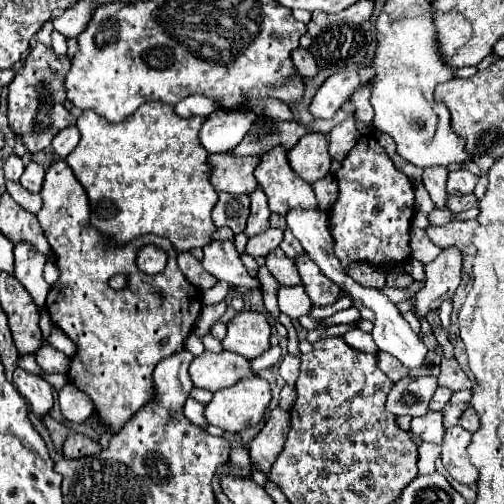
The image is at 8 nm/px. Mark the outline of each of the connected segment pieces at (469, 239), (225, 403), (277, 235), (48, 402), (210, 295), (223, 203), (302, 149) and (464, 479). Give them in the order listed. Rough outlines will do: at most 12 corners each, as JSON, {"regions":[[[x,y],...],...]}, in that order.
{"regions":[[[451,219],[429,225],[429,239],[441,249],[455,245],[463,255],[475,255],[477,221]],[[245,377],[213,393],[209,425],[237,433],[263,419],[269,383]],[[269,227],[249,237],[245,253],[269,255],[283,241],[283,231]],[[17,367],[13,383],[37,417],[51,411],[45,379]],[[217,281],[203,293],[205,305],[225,301],[229,285]],[[219,193],[211,217],[215,227],[241,233],[249,197]],[[309,133],[287,153],[307,183],[331,173],[329,141]],[[455,425],[445,431],[441,459],[449,475],[477,483],[467,457],[471,433]]]}

